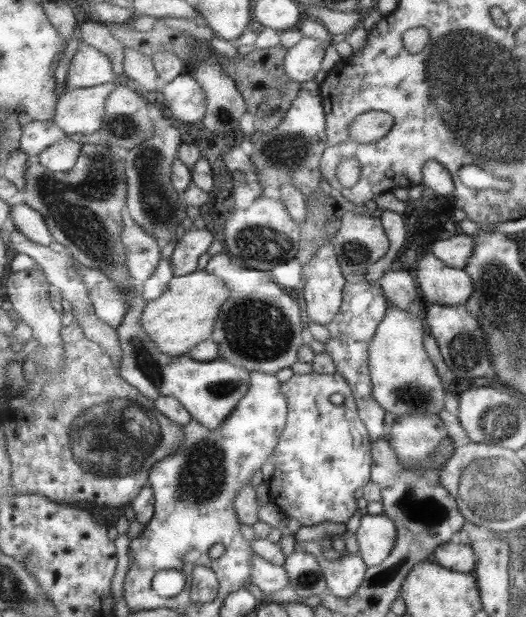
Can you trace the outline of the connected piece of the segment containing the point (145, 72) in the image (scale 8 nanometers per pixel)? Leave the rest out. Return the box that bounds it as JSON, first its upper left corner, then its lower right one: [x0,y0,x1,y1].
[126,49,161,91]

